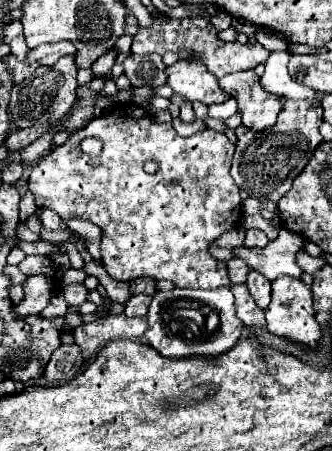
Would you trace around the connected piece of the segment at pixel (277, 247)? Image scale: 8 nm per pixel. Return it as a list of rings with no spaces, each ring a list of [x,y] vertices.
[[[282,228],[280,236],[274,242],[268,242],[268,246],[260,250],[242,246],[234,250],[234,256],[242,258],[246,264],[274,282],[282,274],[288,274],[292,278],[300,278],[304,274],[304,270],[296,264],[296,252],[300,250],[304,250],[304,238]]]

